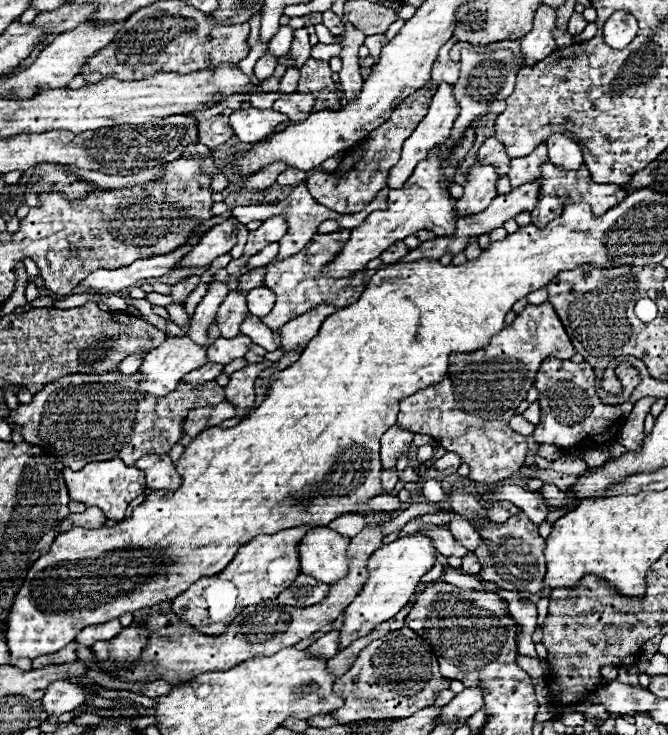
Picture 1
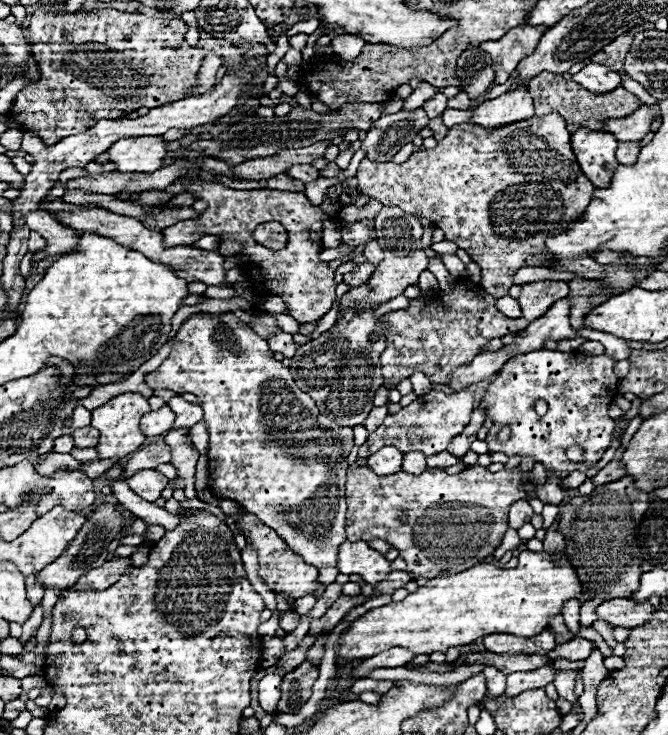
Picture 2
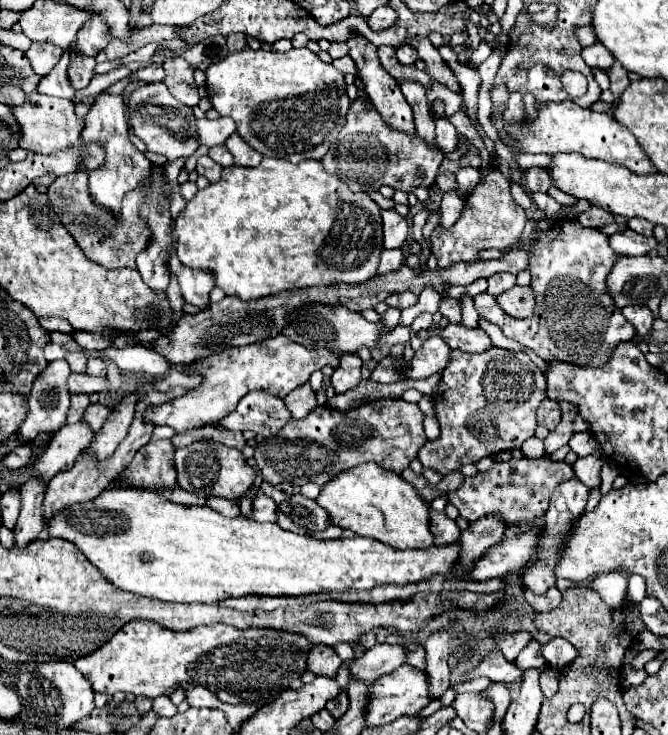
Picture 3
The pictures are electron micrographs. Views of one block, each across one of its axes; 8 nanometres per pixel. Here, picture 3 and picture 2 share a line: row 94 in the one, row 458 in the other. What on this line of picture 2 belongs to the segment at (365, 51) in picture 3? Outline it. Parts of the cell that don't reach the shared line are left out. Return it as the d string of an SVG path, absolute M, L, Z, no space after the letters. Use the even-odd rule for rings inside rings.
M384 446L382 450L378 450L376 454L372 454L368 458L368 466L376 474L396 474L402 470L402 458L404 458L404 454L398 448Z

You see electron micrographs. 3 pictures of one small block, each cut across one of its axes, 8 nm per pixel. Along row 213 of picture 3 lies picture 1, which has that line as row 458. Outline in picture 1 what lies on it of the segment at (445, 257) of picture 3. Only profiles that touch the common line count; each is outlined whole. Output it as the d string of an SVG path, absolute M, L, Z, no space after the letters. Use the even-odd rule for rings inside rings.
M528 304L510 326L492 336L486 348L450 354L448 374L442 382L400 402L398 424L416 434L428 434L448 452L456 452L470 466L470 480L500 482L524 466L528 454L526 438L512 432L508 422L532 388L540 362L546 356L570 360L574 354L576 350L552 304ZM490 358L514 358L514 362L490 362Z

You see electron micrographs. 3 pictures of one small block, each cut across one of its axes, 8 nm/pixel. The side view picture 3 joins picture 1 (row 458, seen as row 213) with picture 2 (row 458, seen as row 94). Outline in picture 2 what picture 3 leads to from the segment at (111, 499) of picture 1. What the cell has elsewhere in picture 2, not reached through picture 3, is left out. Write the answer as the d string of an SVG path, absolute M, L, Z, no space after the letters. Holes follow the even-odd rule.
M120 394L116 398L112 398L110 402L106 402L104 406L92 410L92 426L100 430L100 442L96 446L98 458L100 460L110 460L110 458L124 458L132 452L136 452L144 442L146 436L140 430L140 418L150 412L150 404L148 398L144 398L142 394Z

